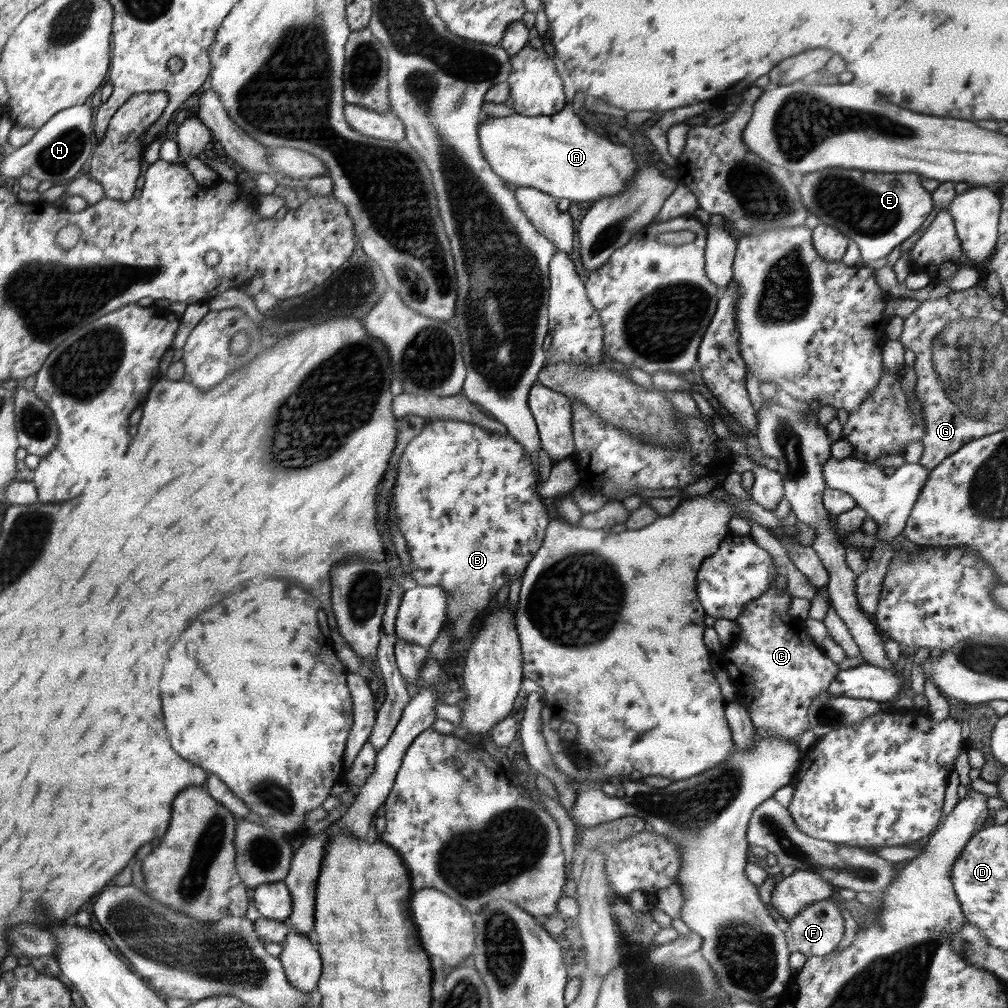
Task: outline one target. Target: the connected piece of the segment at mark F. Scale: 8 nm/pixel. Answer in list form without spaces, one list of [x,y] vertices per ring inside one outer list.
[[[831,900],[806,906],[789,922],[785,932],[792,951],[821,957],[836,950],[844,935],[844,918]]]

